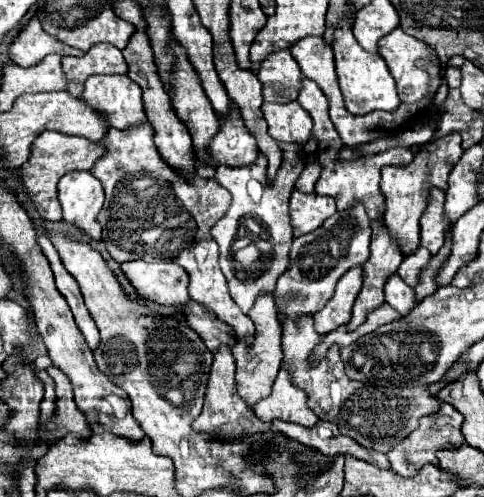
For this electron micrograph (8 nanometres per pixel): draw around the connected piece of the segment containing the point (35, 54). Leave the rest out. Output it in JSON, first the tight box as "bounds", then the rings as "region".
{"bounds":[9,17,81,67],"region":[[[33,17],[23,29],[21,33],[13,39],[11,47],[9,47],[9,57],[13,63],[21,65],[21,67],[31,67],[37,65],[45,55],[49,53],[59,53],[59,55],[75,55],[81,57],[81,49],[73,49],[67,47],[63,43],[59,43],[55,37],[51,37],[49,33],[43,31],[41,23],[37,17]]]}

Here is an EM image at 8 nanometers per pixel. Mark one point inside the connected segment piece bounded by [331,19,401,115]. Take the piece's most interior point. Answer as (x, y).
(366, 84)

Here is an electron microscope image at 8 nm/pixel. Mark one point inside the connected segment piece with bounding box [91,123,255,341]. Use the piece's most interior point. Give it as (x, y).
(141, 190)

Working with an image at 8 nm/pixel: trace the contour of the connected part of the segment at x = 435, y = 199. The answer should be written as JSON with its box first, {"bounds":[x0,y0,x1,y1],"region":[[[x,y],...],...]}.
{"bounds":[421,187,447,255],"region":[[[433,187],[429,191],[427,211],[421,217],[421,245],[429,249],[431,255],[435,255],[445,243],[447,219],[443,217],[443,203],[445,203],[445,191]]]}

